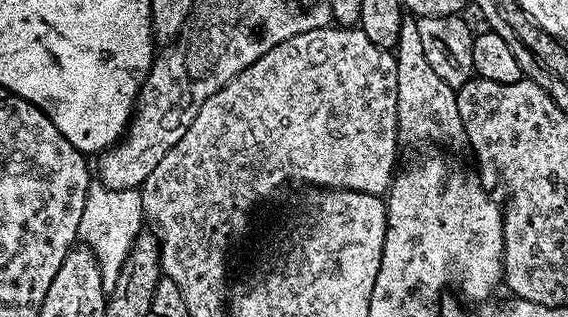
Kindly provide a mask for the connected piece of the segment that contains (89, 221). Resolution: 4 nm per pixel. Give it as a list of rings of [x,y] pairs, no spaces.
[[[100,182],[91,183],[84,198],[84,214],[80,214],[78,240],[94,252],[94,257],[100,266],[103,292],[109,294],[116,286],[124,262],[136,238],[142,235],[143,231],[142,194],[139,189],[114,190]]]

